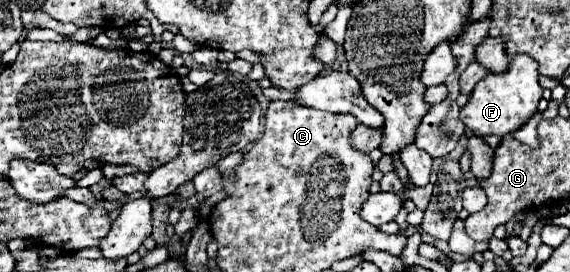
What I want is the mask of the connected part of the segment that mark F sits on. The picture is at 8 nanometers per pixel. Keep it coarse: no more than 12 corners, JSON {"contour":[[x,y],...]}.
{"contour":[[511,57],[461,109],[477,137],[511,135],[541,99],[537,63]]}

